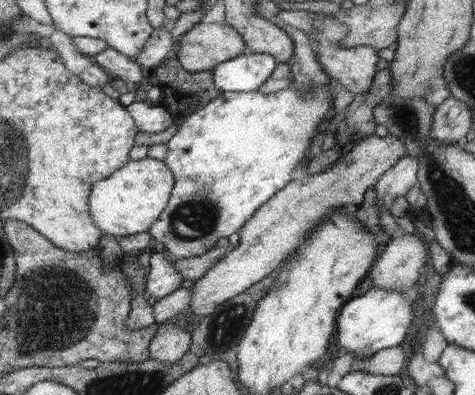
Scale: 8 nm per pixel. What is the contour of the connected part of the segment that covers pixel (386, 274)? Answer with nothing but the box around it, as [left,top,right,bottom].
[371,232,425,293]

